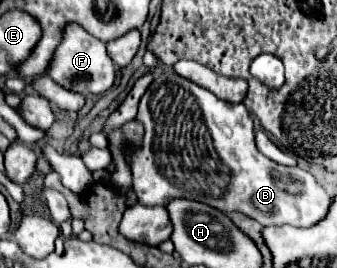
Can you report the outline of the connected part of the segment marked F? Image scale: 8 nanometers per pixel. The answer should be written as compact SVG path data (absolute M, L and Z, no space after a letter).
M68 22L62 30L62 42L56 46L54 56L46 68L46 74L62 88L78 94L104 94L116 80L114 62L106 54L106 44L88 34L80 24Z

